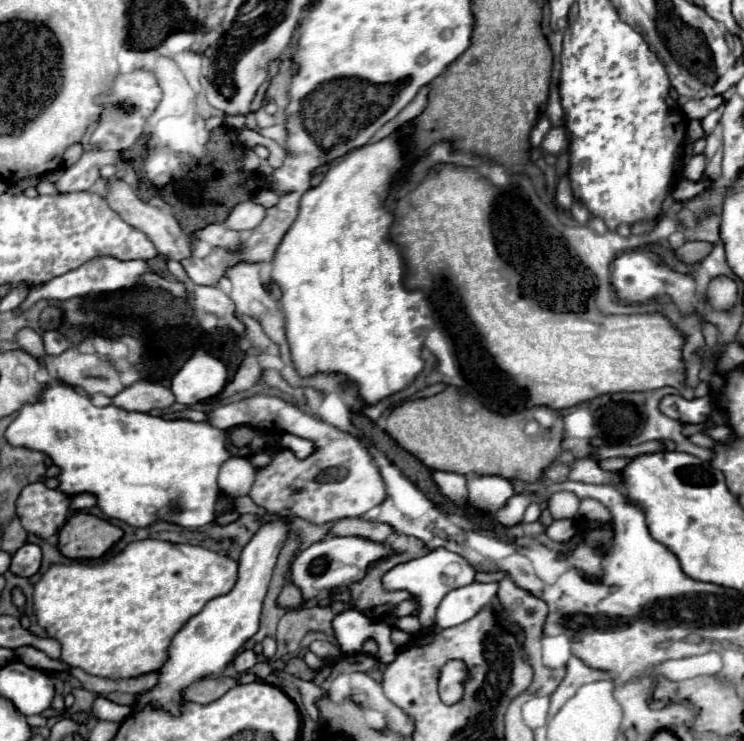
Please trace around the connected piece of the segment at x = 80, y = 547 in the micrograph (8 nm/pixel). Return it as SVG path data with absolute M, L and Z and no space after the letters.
M74 512L58 530L58 550L72 560L100 558L120 538L122 530L108 520L86 512Z

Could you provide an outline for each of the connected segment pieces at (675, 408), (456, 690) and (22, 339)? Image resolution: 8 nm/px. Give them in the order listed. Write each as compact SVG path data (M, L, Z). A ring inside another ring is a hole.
M678 394L672 396L664 396L658 404L658 410L662 414L666 414L668 418L674 418L678 422L704 422L708 412L712 410L712 400L710 396L704 398L694 398L694 400L686 400Z
M452 660L442 668L440 696L444 704L456 704L462 698L462 680L464 678L466 678L466 668L458 660Z
M22 328L18 334L16 334L16 342L22 350L26 350L28 354L32 354L34 358L44 358L46 352L44 352L44 344L42 344L42 338L30 330L30 328Z

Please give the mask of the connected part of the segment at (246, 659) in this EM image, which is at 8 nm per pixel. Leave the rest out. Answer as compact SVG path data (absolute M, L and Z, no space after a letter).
M244 650L244 652L240 652L234 660L232 660L232 666L234 666L234 670L236 672L248 672L252 666L256 664L256 654L252 652L252 650Z

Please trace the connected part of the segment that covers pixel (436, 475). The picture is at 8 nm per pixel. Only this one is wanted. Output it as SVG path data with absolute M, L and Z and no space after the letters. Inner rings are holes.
M433 471L433 480L440 486L440 492L454 504L464 504L468 498L467 479L462 474Z

